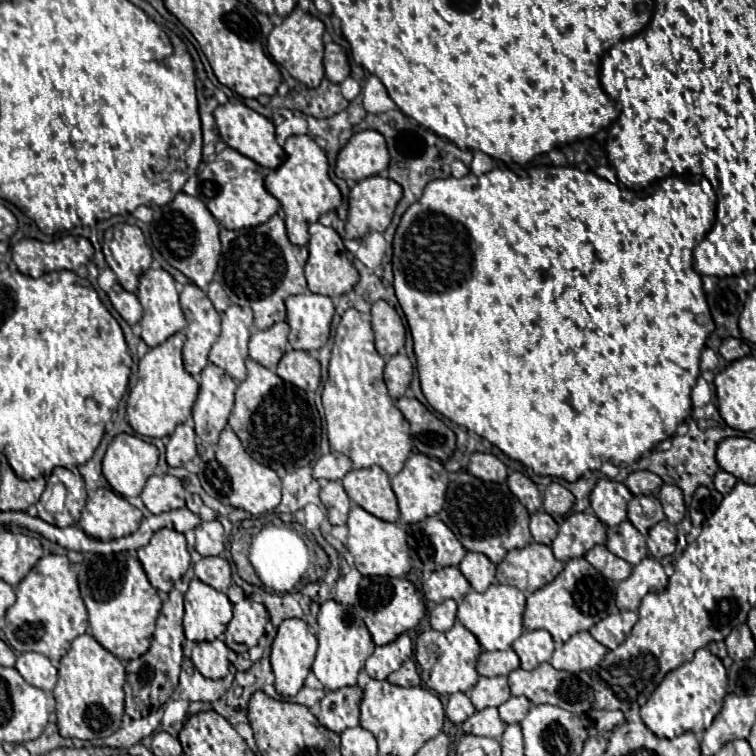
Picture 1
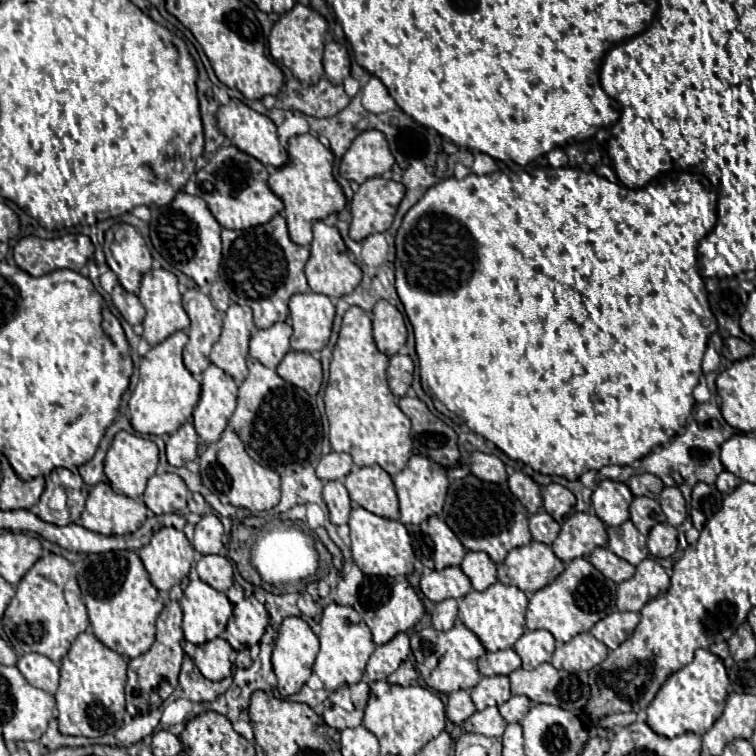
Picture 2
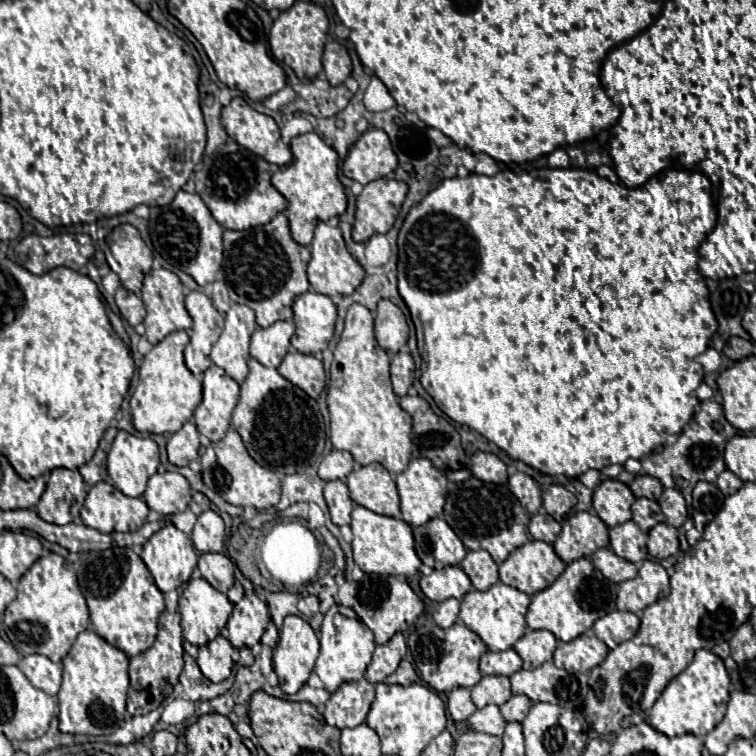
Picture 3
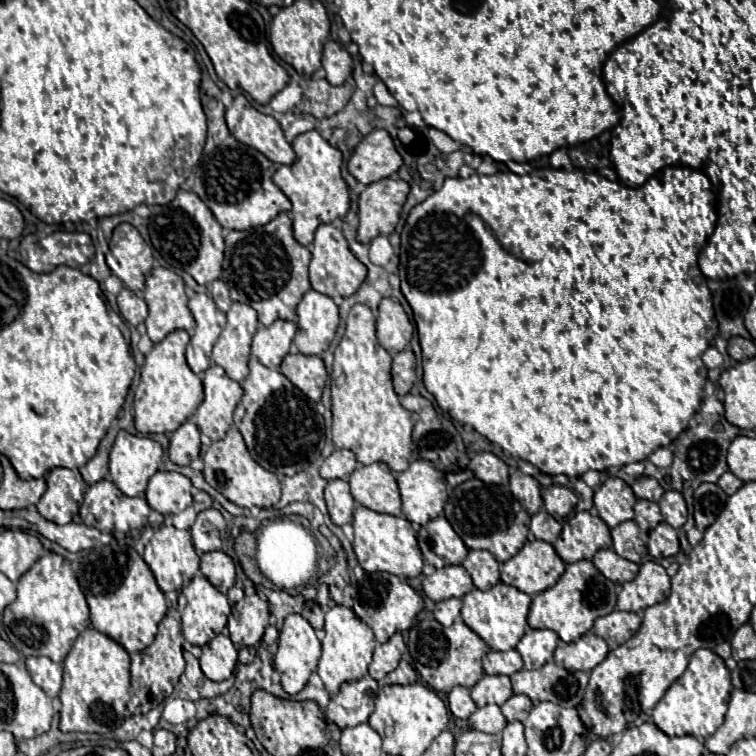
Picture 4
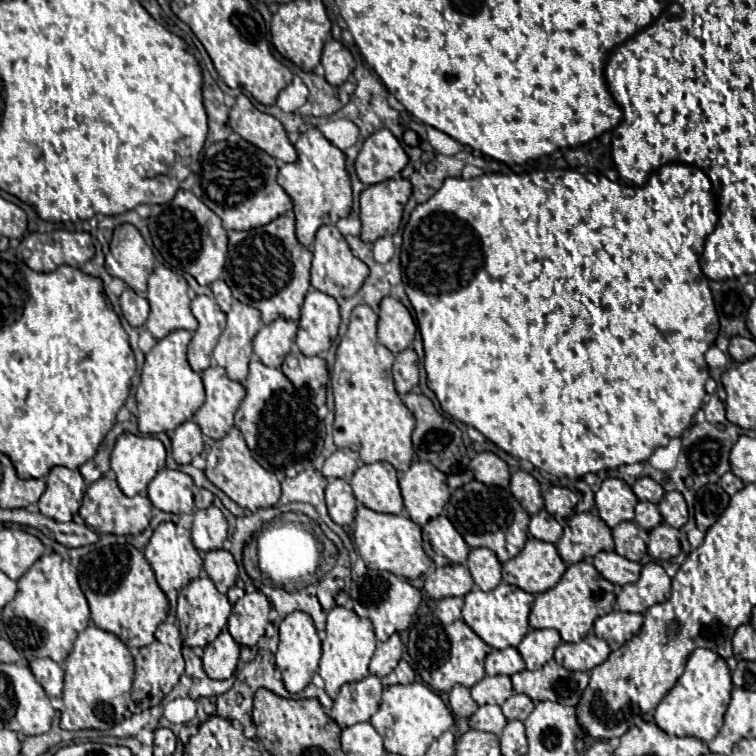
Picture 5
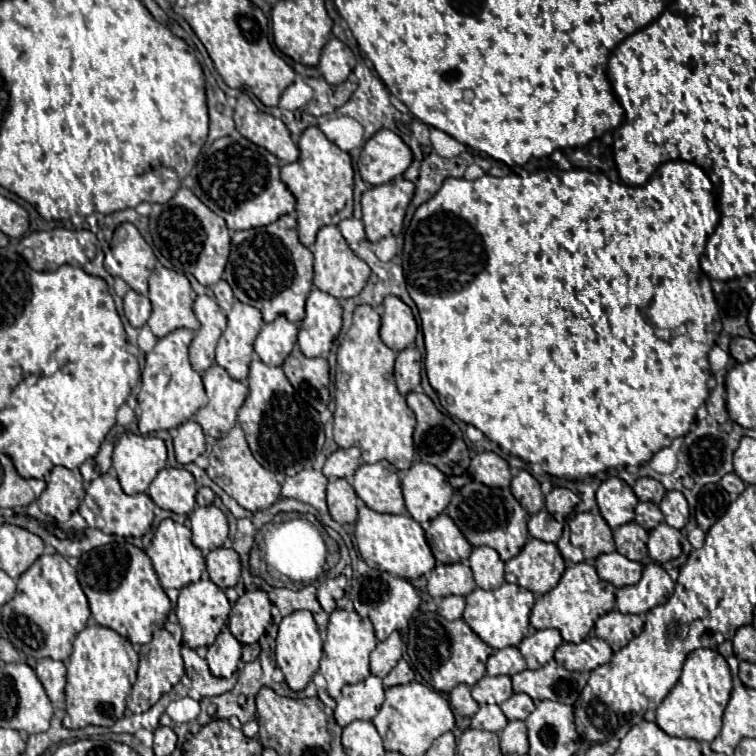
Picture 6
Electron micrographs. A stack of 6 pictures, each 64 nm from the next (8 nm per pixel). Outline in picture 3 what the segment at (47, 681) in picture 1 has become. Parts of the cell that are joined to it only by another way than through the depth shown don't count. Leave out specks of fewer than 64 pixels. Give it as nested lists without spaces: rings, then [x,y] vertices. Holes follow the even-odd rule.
[[[30,654],[24,656],[18,664],[18,668],[26,674],[26,678],[40,690],[44,690],[46,694],[54,696],[60,690],[60,674],[62,674],[62,666],[54,664],[50,658],[42,656],[42,654]]]

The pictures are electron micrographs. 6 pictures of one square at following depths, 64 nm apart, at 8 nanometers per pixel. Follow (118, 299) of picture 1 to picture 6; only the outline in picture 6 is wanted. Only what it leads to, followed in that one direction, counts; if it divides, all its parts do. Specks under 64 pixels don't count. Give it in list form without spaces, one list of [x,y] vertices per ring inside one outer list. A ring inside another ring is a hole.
[[[128,290],[124,296],[124,314],[134,328],[142,328],[150,316],[150,300],[134,290]]]

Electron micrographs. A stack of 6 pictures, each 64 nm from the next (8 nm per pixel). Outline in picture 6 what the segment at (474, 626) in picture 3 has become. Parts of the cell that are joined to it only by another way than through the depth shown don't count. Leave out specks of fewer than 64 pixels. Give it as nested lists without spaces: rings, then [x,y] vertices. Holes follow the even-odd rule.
[[[504,582],[496,590],[480,590],[476,588],[466,596],[466,610],[464,620],[466,624],[492,648],[506,648],[506,646],[518,646],[524,636],[528,636],[530,630],[530,610],[534,606],[534,594],[530,590],[520,588],[518,584]]]

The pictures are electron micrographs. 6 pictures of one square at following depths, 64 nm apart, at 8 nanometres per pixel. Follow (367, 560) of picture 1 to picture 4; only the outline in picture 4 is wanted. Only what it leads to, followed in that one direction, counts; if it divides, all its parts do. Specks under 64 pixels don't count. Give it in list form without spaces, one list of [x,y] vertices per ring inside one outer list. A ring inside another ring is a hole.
[[[356,506],[354,510],[354,552],[358,558],[358,564],[366,572],[392,572],[396,576],[404,578],[416,578],[422,572],[422,554],[416,542],[416,530],[406,518],[390,516],[390,514],[378,514],[370,508]]]

